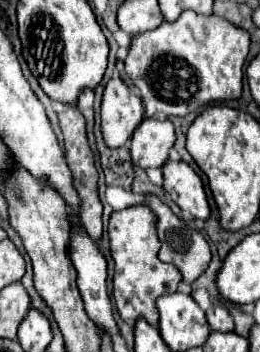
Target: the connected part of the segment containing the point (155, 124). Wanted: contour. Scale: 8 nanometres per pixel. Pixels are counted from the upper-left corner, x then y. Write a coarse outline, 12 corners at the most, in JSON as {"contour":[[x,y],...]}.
{"contour":[[145,119],[131,137],[135,167],[163,167],[175,143],[169,119]]}

